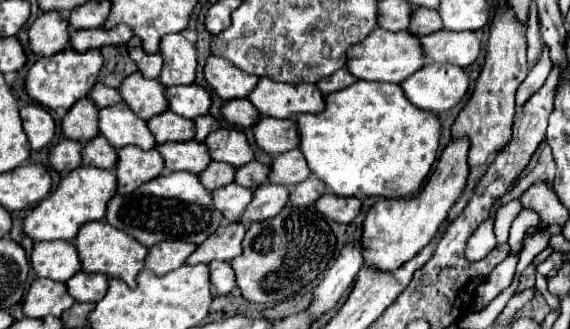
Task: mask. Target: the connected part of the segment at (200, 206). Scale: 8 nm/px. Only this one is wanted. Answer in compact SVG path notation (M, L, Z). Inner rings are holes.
M176 171L176 173L164 173L144 183L134 193L116 195L108 203L106 221L112 227L130 233L138 241L142 241L142 245L152 247L168 239L180 239L200 245L224 223L224 217L212 205L212 193L200 183L196 173Z

